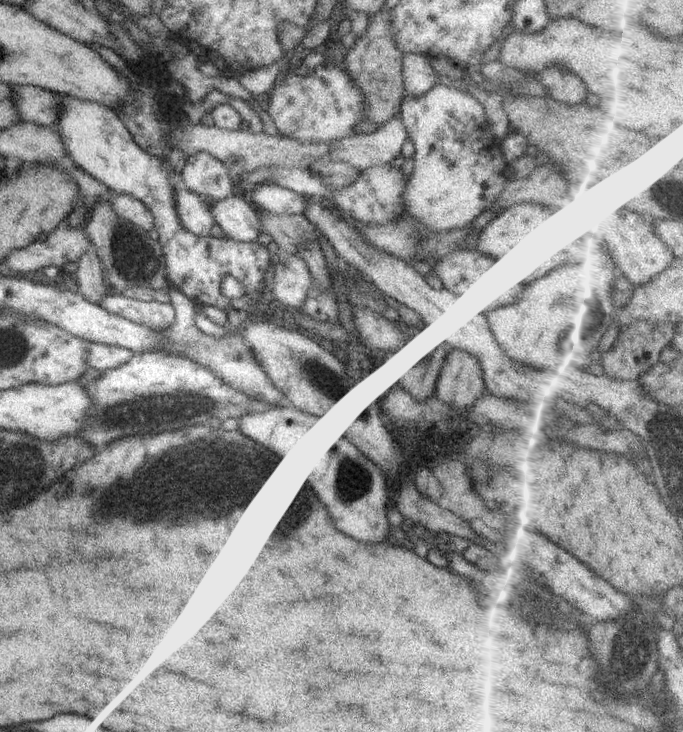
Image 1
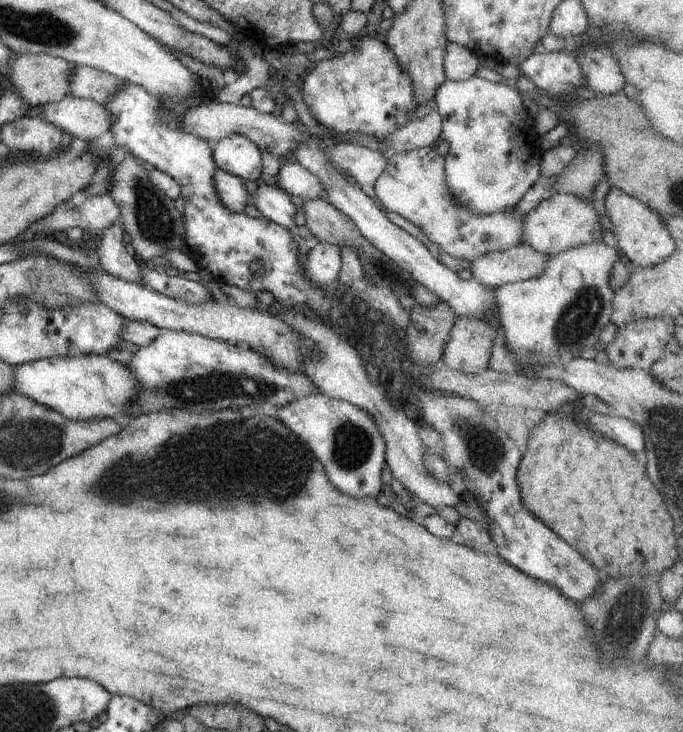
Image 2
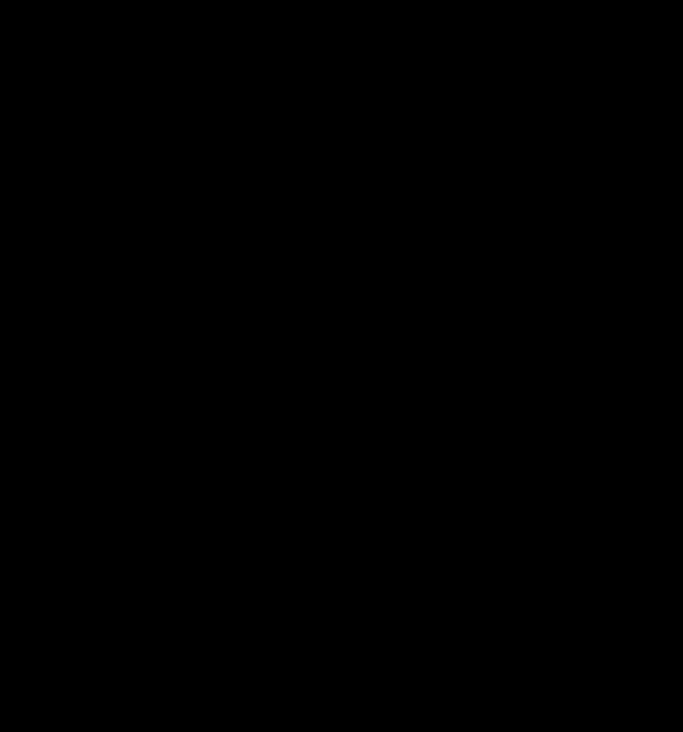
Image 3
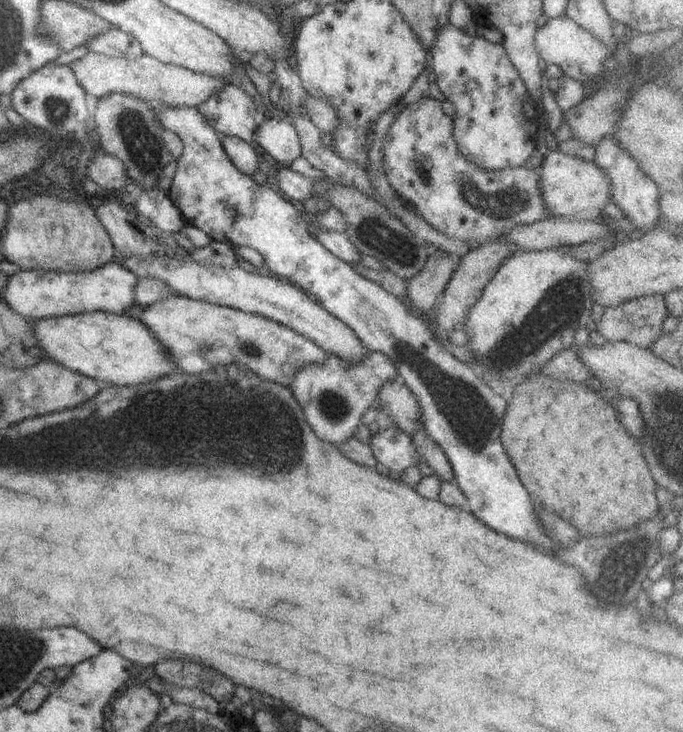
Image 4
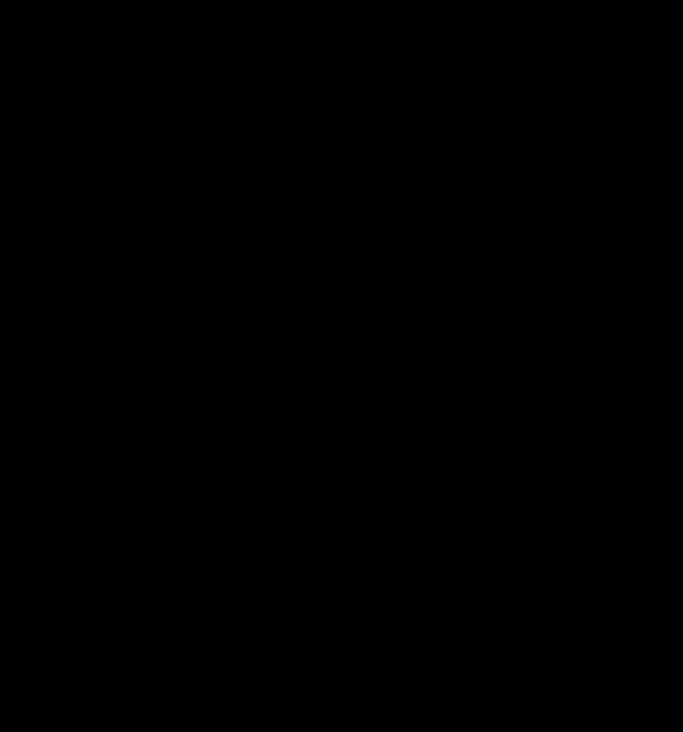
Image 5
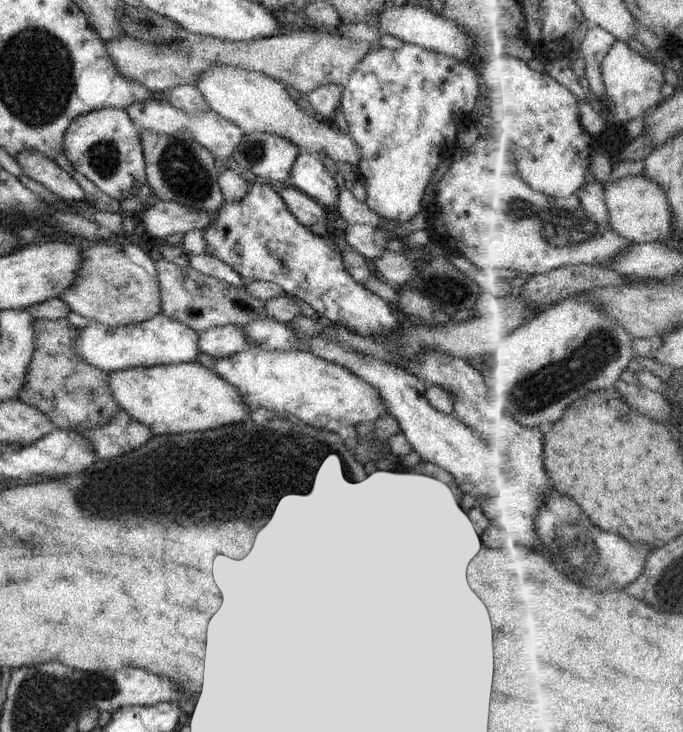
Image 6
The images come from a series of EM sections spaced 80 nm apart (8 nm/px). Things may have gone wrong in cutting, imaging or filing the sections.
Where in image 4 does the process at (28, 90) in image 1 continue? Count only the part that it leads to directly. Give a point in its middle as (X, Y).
(111, 44)

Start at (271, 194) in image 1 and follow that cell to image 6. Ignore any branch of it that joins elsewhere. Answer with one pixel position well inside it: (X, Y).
(308, 175)

